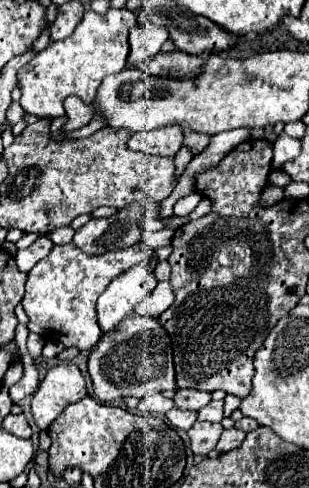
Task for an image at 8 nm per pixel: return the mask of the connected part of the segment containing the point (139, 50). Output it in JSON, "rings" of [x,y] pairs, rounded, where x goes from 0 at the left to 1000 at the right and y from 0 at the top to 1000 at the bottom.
{"rings":[[[440,49],[421,61],[421,115],[414,115],[414,139],[440,135],[440,127],[498,119],[524,90],[544,78],[537,53],[498,53],[498,49]]]}

